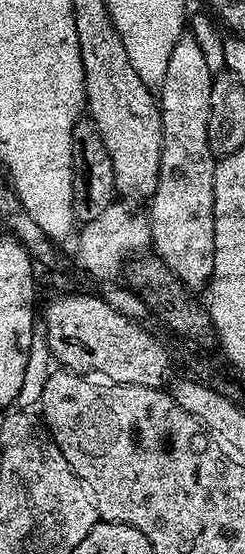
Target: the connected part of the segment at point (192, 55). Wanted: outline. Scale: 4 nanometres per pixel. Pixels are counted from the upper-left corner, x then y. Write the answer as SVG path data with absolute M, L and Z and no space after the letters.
M190 32L183 33L180 40L176 40L176 48L172 48L172 57L168 60L168 72L164 76L164 84L160 91L160 105L162 108L162 147L160 148L160 172L158 173L158 183L156 192L148 200L148 221L150 224L150 241L152 243L153 253L158 255L164 264L176 277L186 285L191 292L205 291L207 289L210 277L214 271L214 163L216 156L208 148L208 108L212 100L212 84L214 83L214 74L210 70L210 62L206 59L206 54L202 51L202 46L196 39L190 35Z

